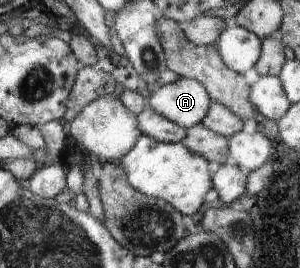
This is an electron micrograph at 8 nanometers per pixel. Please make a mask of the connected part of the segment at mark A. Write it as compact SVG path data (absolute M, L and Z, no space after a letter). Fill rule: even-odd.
M179 77L175 82L145 94L145 97L153 112L185 129L201 124L213 104L206 87L188 77Z

